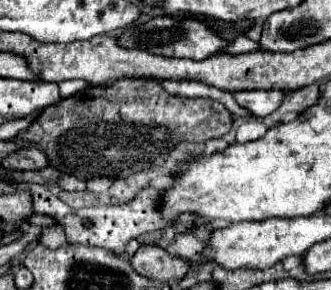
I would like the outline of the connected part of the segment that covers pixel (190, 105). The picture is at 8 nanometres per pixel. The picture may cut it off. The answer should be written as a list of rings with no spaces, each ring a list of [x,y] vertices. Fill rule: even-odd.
[[[115,82],[111,86],[89,86],[87,90],[61,100],[57,106],[45,108],[27,130],[19,134],[19,140],[37,144],[49,158],[49,166],[61,174],[69,174],[81,180],[91,178],[119,178],[131,176],[151,166],[165,162],[167,154],[179,142],[205,142],[221,138],[231,128],[231,114],[223,104],[207,98],[183,98],[167,94],[157,82]]]

